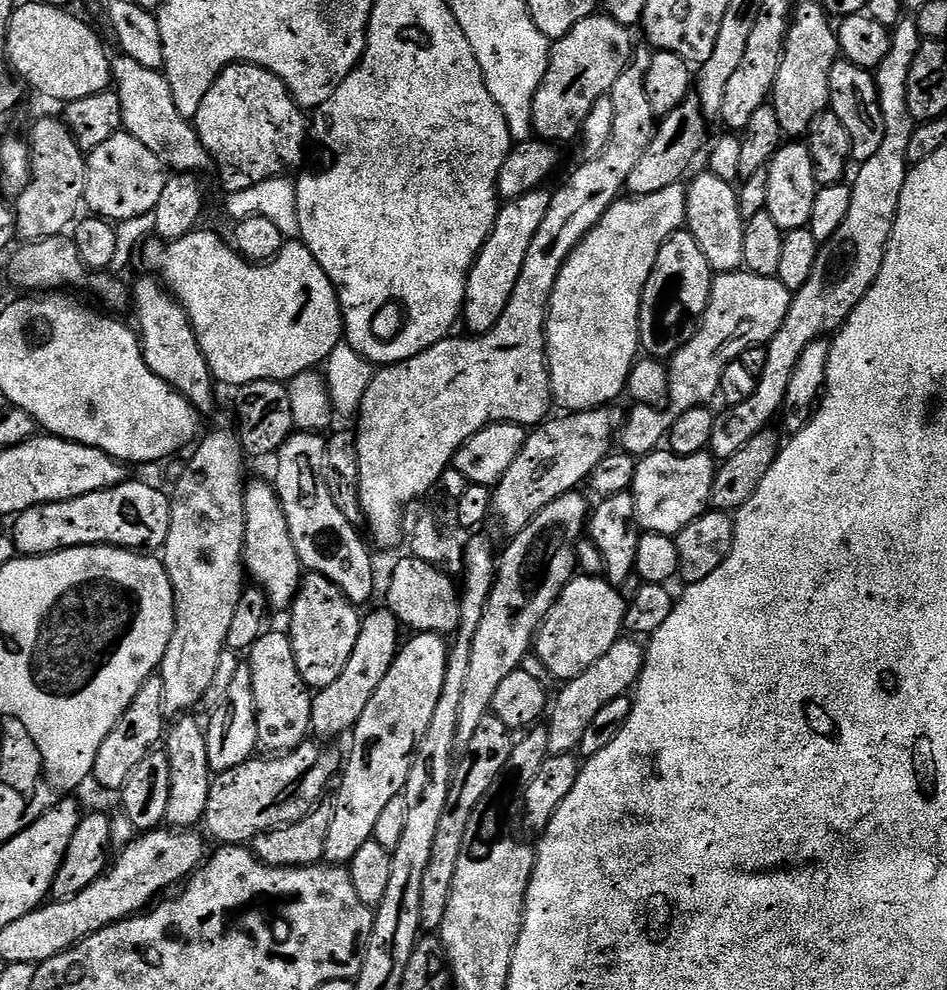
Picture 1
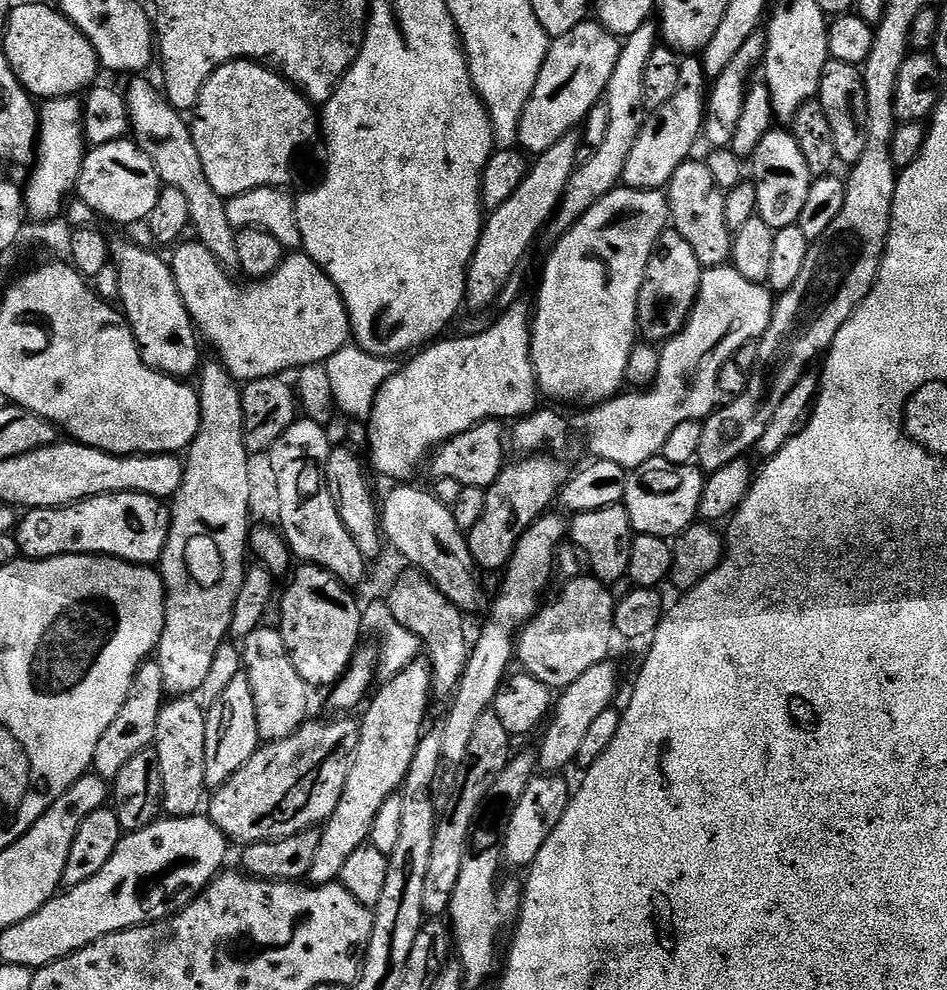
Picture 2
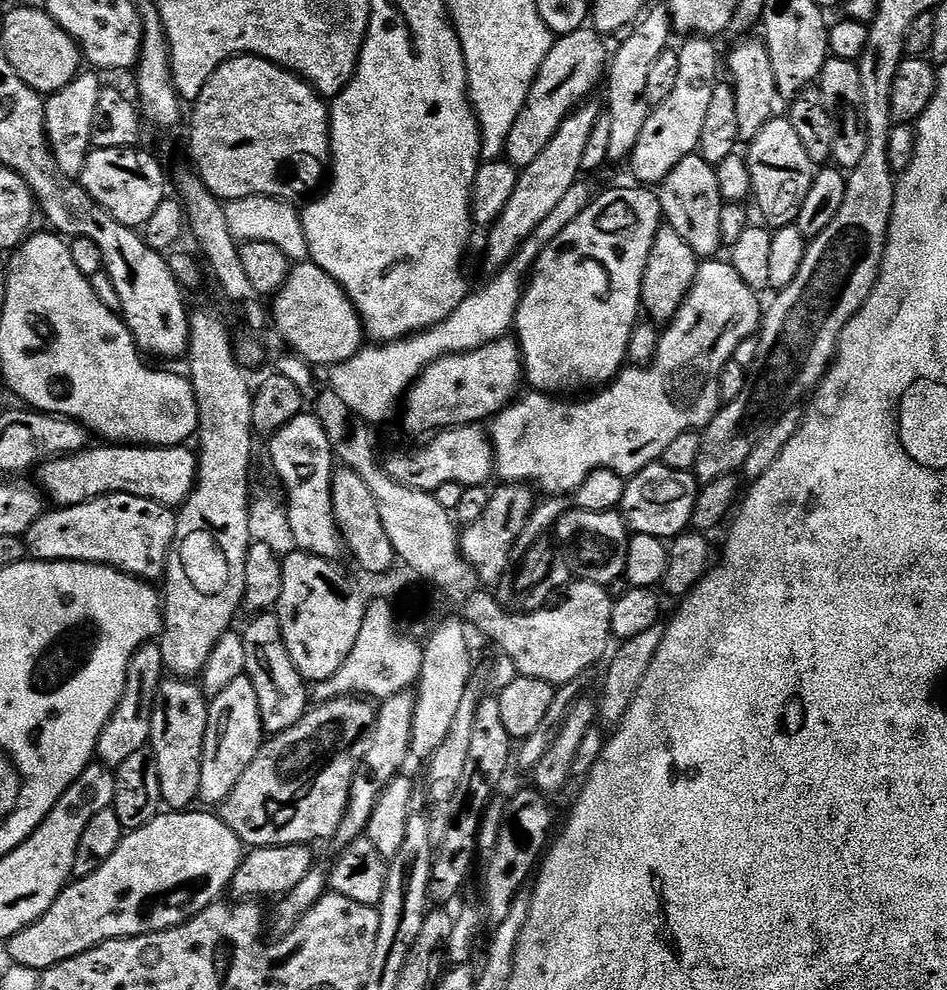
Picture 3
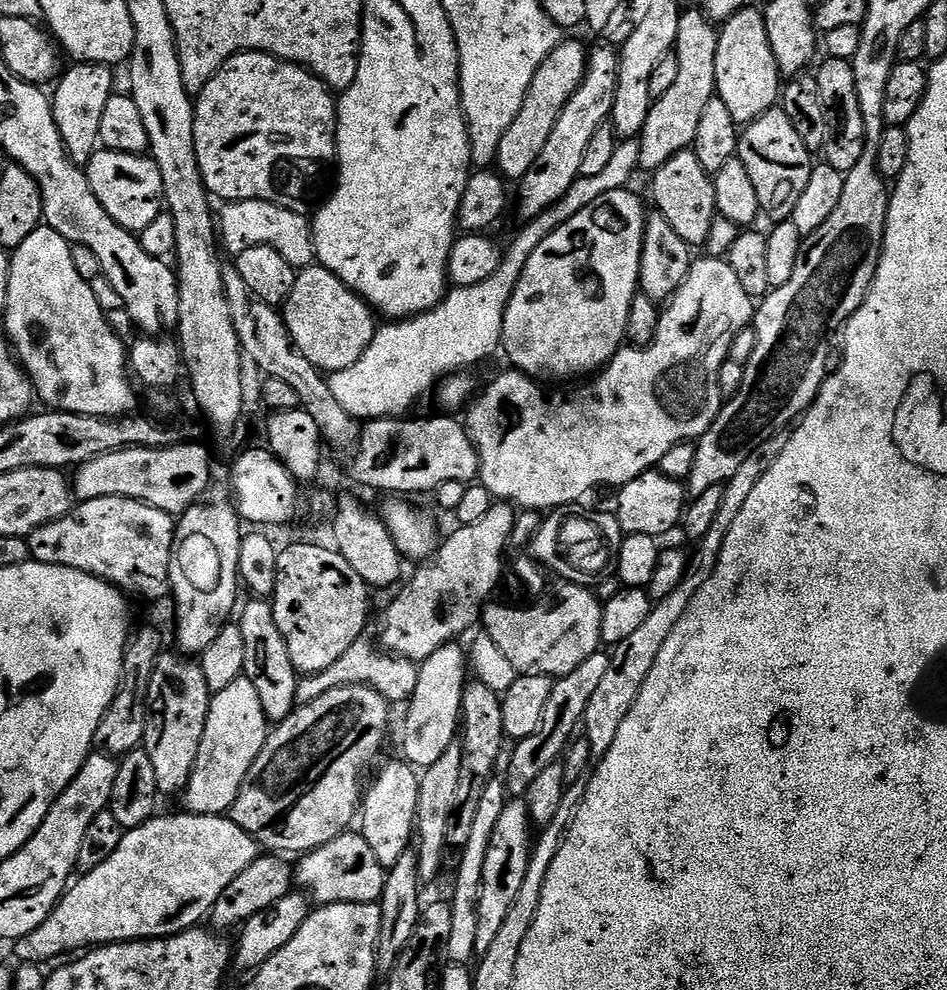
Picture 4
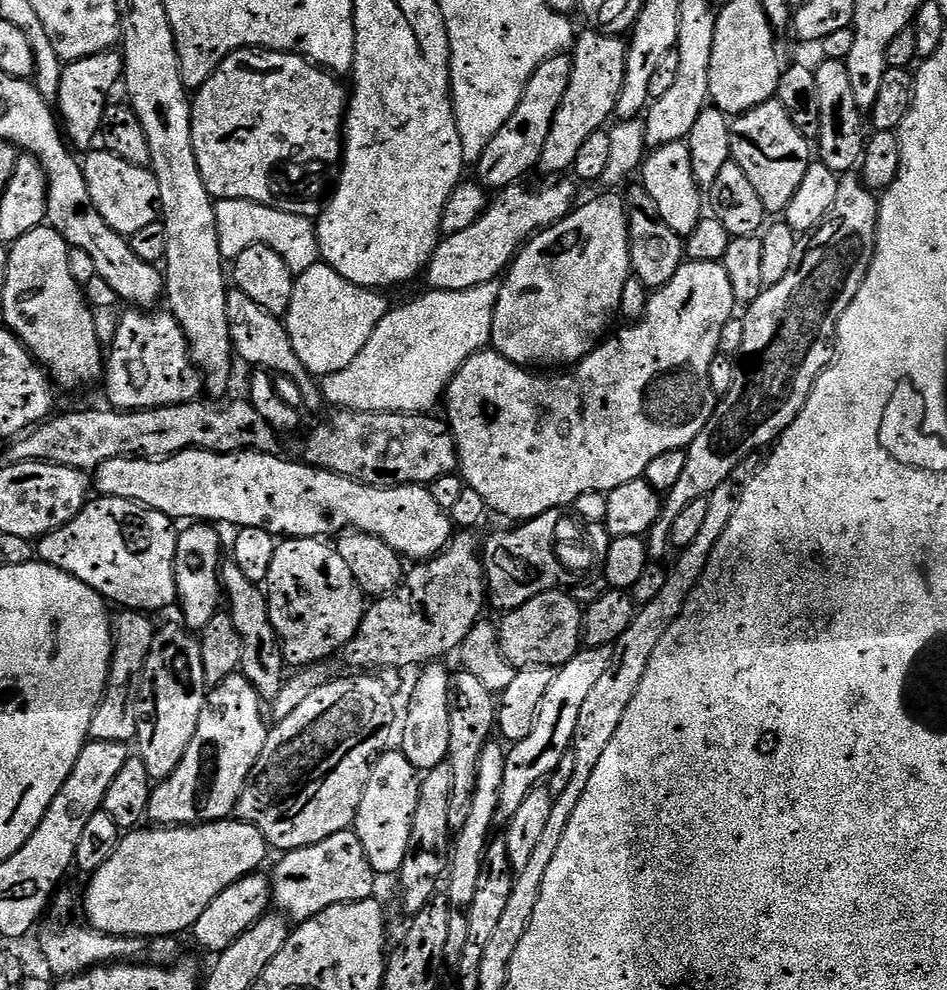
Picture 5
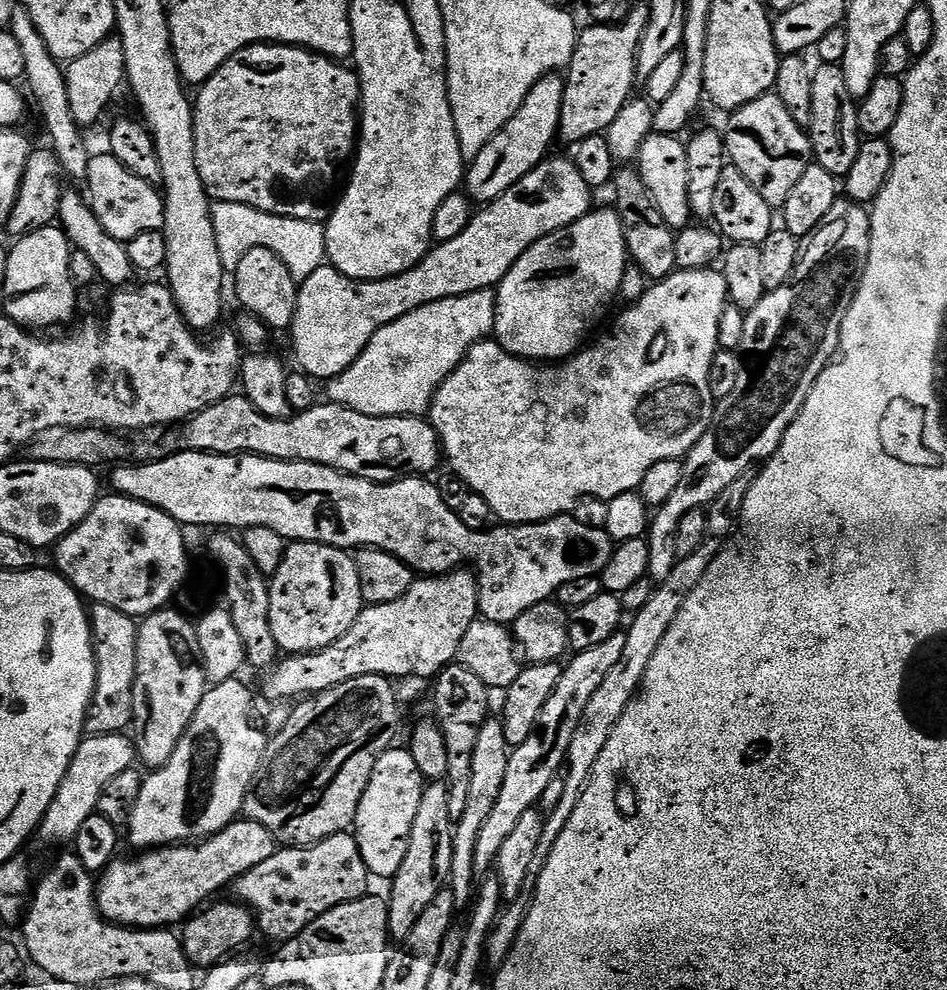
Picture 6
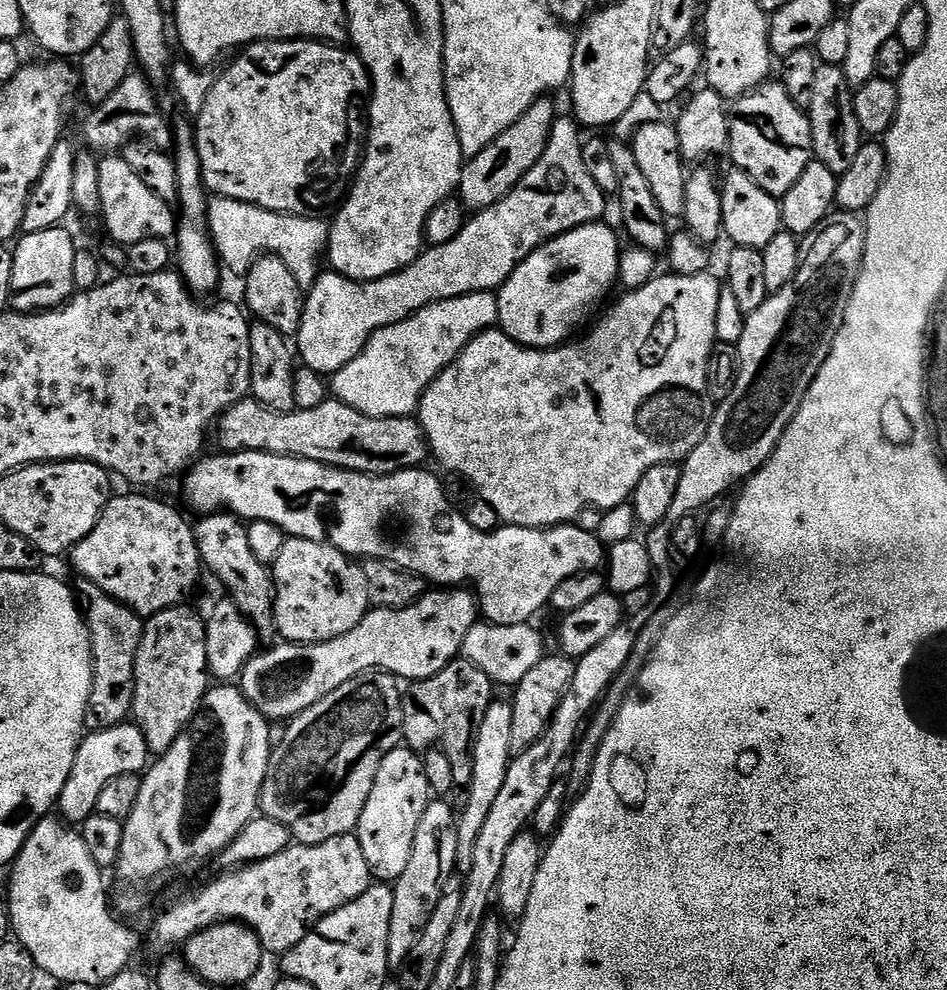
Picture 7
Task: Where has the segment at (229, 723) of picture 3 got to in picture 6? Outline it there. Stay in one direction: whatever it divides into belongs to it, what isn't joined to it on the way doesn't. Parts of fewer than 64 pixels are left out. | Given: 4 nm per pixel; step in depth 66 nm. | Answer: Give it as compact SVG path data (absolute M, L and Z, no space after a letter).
M237 678L234 680L227 680L221 684L212 684L208 689L208 693L202 698L202 702L198 706L198 710L194 714L194 718L190 722L186 734L178 742L178 746L174 750L170 762L166 762L166 766L149 771L147 775L144 776L142 794L138 796L138 802L132 811L132 815L129 816L126 821L127 839L128 836L132 839L132 844L136 847L136 850L155 850L165 846L175 846L178 844L206 840L208 837L216 836L219 832L229 828L241 813L243 813L244 804L248 801L249 795L262 771L264 753L268 751L269 738L265 735L263 727L261 727L257 721L257 725L252 721L252 692L242 681L243 679Z

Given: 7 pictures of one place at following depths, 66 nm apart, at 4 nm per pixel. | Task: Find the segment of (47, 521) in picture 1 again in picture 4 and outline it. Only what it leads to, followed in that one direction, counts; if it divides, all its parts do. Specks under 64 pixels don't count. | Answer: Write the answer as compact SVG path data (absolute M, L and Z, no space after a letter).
M94 498L77 503L62 518L34 530L27 536L28 554L35 563L57 564L74 570L89 572L116 585L129 597L141 596L144 600L160 600L170 592L170 566L172 549L176 543L176 525L173 513L163 512L140 500L130 498Z

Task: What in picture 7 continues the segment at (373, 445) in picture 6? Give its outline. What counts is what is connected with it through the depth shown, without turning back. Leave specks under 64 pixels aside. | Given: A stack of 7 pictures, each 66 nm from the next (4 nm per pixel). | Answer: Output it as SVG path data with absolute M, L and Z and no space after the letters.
M245 398L219 417L214 436L220 439L225 453L269 452L275 456L293 456L299 460L329 464L332 468L344 468L348 472L365 472L367 476L389 476L407 468L419 468L430 456L428 439L420 429L419 419L412 416L367 416L335 398L329 398L322 406L314 406L314 410L295 412L273 412L254 398Z

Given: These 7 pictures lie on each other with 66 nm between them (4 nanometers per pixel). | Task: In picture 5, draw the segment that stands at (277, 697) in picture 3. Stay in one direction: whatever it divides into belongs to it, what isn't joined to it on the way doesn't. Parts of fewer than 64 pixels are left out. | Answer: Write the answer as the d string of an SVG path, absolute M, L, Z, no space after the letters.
M239 566L225 567L222 572L222 588L226 593L226 608L234 626L242 638L242 662L240 672L256 687L265 701L272 702L282 690L286 681L284 650L280 646L270 622L268 597L265 589L256 584Z

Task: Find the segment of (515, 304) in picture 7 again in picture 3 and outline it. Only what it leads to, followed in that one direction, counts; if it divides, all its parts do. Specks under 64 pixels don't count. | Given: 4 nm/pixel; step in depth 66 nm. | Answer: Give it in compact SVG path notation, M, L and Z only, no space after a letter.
M635 186L636 188L612 188L609 192L604 192L595 197L592 203L586 206L586 210L582 210L582 214L578 214L578 218L574 222L570 222L570 226L566 226L566 230L562 230L562 234L558 234L550 241L549 244L544 247L542 254L536 259L536 266L530 273L530 279L527 281L524 295L520 298L520 305L516 311L516 322L514 325L514 339L520 346L520 354L522 357L522 363L524 366L524 376L532 383L531 387L535 391L543 392L545 394L572 394L575 388L592 388L595 389L597 386L607 385L609 382L616 379L616 376L625 367L626 361L628 360L628 347L630 346L630 334L634 330L634 326L641 319L642 316L642 305L640 303L640 291L642 290L642 278L644 277L644 271L646 270L646 262L650 258L650 250L654 246L654 238L658 234L658 230L662 226L662 213L660 210L660 198L655 191L649 190L644 186Z

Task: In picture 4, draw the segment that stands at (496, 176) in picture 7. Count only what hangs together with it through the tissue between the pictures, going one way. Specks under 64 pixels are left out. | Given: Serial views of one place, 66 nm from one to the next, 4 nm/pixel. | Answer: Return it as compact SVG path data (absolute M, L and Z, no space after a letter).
M565 39L544 59L530 82L530 90L526 90L522 106L515 109L511 117L513 120L496 144L495 167L501 176L518 182L526 174L526 170L530 170L530 166L538 162L538 154L546 150L546 141L550 138L550 130L554 130L554 122L558 122L566 102L570 102L586 74L588 54L589 49L583 48L578 41Z

